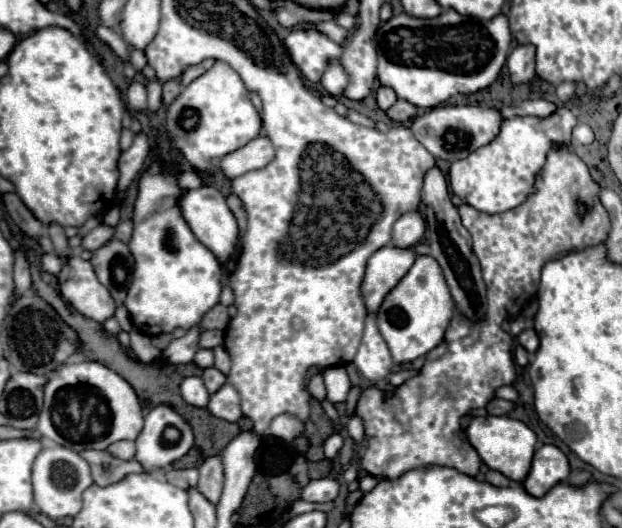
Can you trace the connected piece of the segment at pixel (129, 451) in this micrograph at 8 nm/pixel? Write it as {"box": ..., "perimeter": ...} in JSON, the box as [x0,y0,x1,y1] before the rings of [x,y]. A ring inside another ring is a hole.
{"box":[107,441,135,461],"perimeter":[[[117,441],[117,443],[109,445],[107,451],[113,453],[115,457],[119,457],[119,459],[129,461],[129,459],[135,457],[135,443],[133,441]]]}

